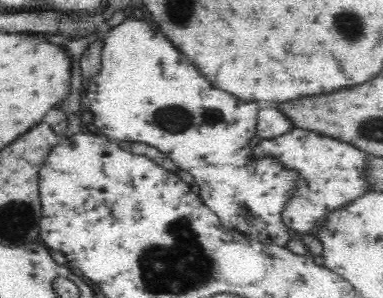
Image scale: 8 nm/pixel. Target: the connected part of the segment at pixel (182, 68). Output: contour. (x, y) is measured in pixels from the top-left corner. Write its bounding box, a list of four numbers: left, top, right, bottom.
[87,18,299,247]

